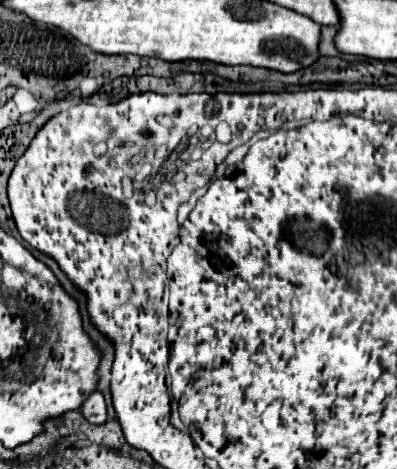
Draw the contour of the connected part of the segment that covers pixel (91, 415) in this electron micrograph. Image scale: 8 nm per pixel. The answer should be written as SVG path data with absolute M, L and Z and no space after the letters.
M95 392L93 396L89 396L89 400L85 402L85 408L83 408L83 416L91 424L105 424L107 422L107 406L105 406L105 398L101 392Z

